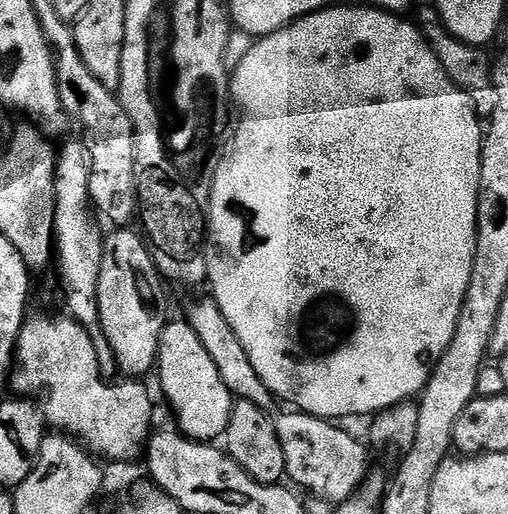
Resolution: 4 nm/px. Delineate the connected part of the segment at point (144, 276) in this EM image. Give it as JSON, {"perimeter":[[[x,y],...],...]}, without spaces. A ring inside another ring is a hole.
{"perimeter":[[[119,227],[113,229],[104,237],[104,253],[102,266],[98,274],[98,327],[106,334],[110,348],[114,350],[116,367],[128,378],[144,378],[148,371],[155,369],[160,355],[160,339],[164,328],[170,323],[168,316],[168,296],[164,293],[166,281],[160,275],[160,270],[152,258],[149,245],[143,235],[138,236],[131,228]]]}

